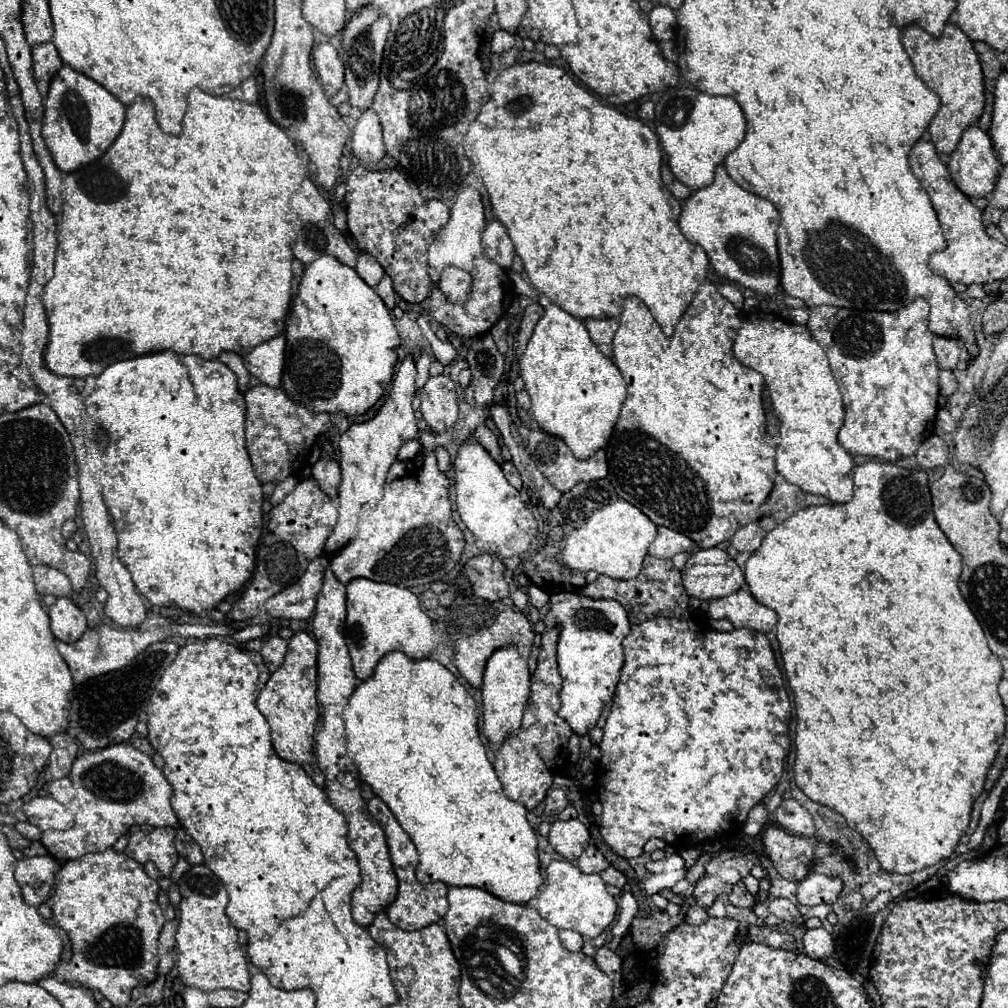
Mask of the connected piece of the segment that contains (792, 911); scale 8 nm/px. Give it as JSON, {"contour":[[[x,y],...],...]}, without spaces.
{"contour":[[[775,898],[775,900],[771,900],[769,912],[773,916],[781,918],[781,920],[789,920],[789,922],[795,922],[795,924],[803,922],[803,916],[799,914],[797,906],[791,900],[787,900],[787,898]]]}

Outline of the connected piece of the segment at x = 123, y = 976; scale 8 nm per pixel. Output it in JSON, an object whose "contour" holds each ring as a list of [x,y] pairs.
{"contour":[[[107,848],[103,852],[91,852],[81,858],[67,860],[55,874],[55,892],[49,900],[51,908],[55,908],[53,916],[57,924],[67,928],[73,942],[73,958],[69,962],[67,980],[101,992],[115,1006],[127,1006],[131,1002],[133,988],[151,984],[157,978],[159,968],[159,932],[167,922],[163,910],[159,908],[157,892],[159,882],[149,878],[143,866],[125,852]]]}

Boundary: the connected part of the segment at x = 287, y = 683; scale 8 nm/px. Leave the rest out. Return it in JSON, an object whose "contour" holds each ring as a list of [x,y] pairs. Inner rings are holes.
{"contour":[[[301,631],[293,635],[289,640],[289,650],[285,656],[283,666],[279,666],[265,688],[257,696],[257,708],[265,716],[265,720],[271,726],[271,744],[273,750],[283,758],[291,760],[295,764],[301,764],[307,772],[307,776],[317,784],[325,784],[325,776],[319,770],[315,762],[315,736],[317,736],[317,724],[321,720],[321,704],[317,700],[317,642]]]}

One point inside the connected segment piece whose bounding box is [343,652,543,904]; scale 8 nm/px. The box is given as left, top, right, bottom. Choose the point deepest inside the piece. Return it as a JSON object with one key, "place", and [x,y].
{"place":[412,727]}

